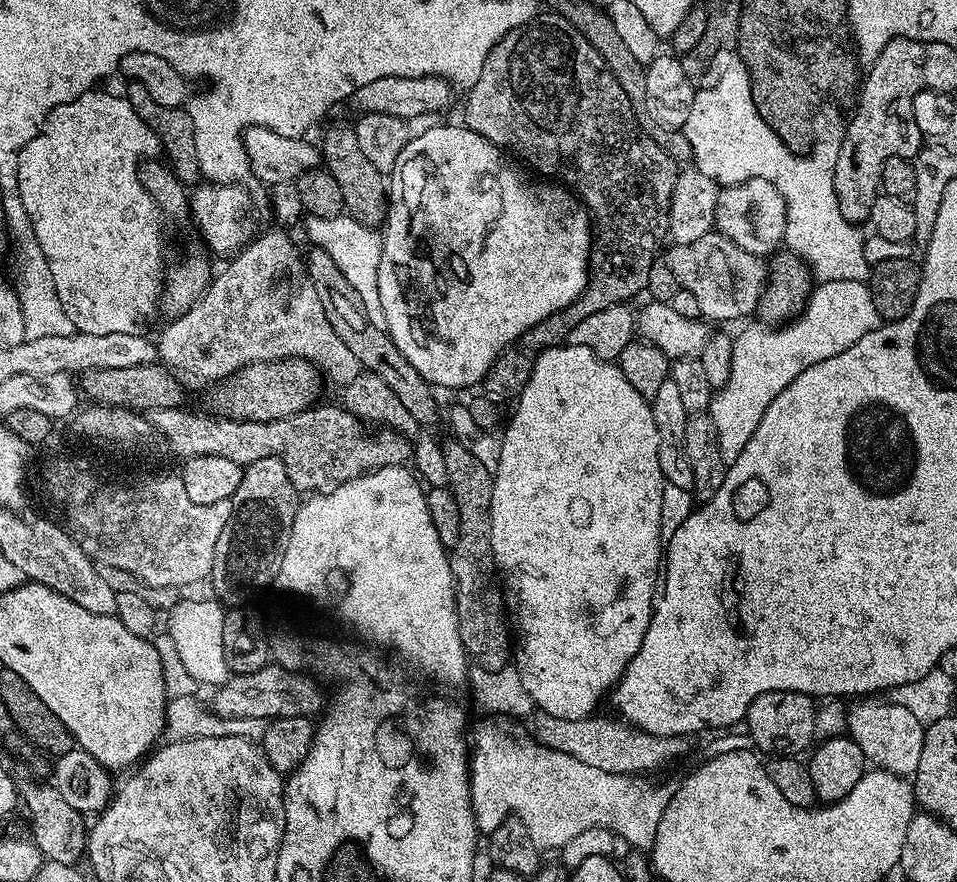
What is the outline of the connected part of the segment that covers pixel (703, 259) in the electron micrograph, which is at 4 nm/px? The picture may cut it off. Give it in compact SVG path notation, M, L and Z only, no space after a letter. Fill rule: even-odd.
M713 230L698 238L698 242L672 246L666 262L670 270L674 270L674 278L678 278L680 287L694 294L705 321L740 320L759 309L760 296L766 287L766 268L761 257L734 246L730 238L719 232Z

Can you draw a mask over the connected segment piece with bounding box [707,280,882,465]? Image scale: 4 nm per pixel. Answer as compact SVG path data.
M825 280L813 287L803 312L791 322L744 328L735 333L730 376L721 388L715 389L707 410L718 434L718 450L725 465L733 464L738 454L742 454L754 430L758 430L758 422L762 422L762 414L766 414L770 402L774 402L776 395L786 390L802 370L826 362L826 358L834 358L834 354L842 354L842 350L854 346L858 338L870 334L881 323L872 291L865 281Z

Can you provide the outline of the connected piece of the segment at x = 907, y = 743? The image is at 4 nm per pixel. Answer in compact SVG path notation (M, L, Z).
M868 698L857 704L860 705L853 712L847 713L846 732L858 742L865 761L881 772L903 778L915 777L918 762L922 759L925 725L920 724L906 706L891 704L887 698Z

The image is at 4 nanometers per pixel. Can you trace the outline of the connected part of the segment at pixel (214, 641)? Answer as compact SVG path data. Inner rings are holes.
M184 598L167 613L167 635L174 638L174 646L178 646L178 655L182 658L187 672L196 679L197 685L219 686L225 684L230 675L226 662L226 650L222 650L224 614L225 609L215 598L209 598L209 600Z

